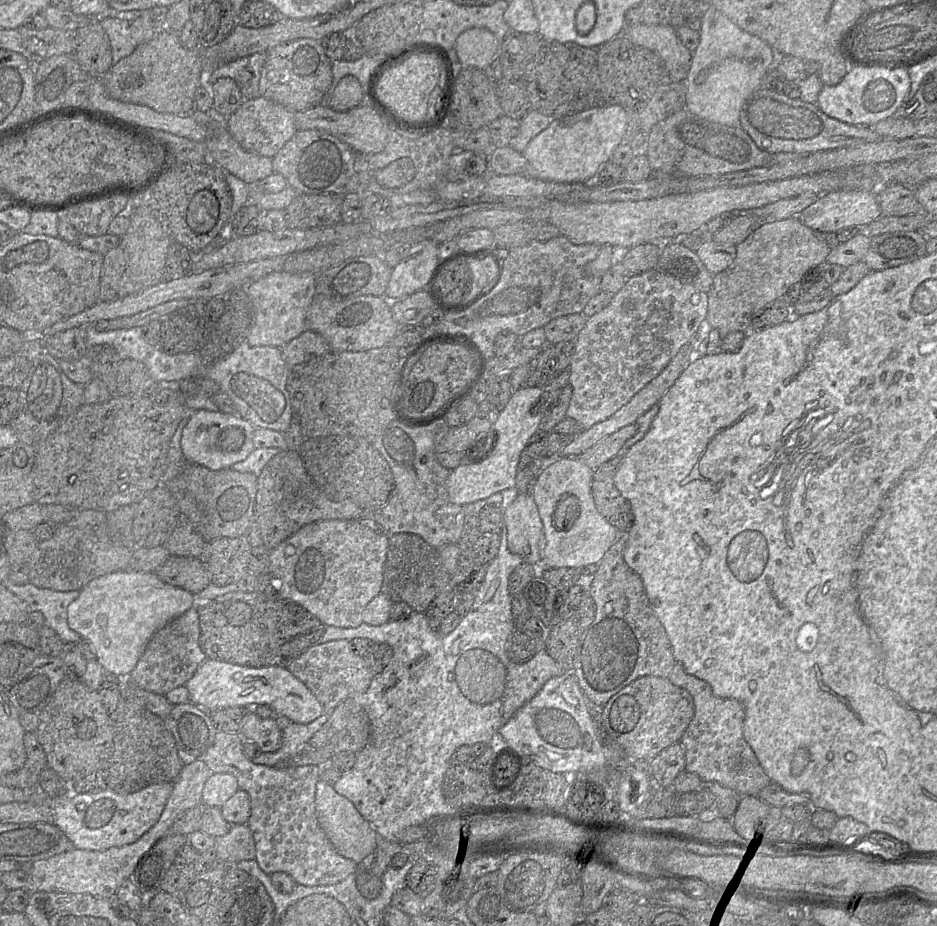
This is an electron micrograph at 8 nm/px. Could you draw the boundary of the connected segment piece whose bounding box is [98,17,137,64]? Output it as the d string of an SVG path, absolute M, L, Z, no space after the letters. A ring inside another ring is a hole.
M103 17L98 20L110 41L112 64L134 51L137 45L130 36L130 22L128 20L116 17Z

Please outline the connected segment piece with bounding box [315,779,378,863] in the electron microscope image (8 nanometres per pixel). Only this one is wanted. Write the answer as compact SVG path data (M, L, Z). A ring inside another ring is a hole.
M321 779L316 784L315 810L319 825L341 856L361 863L374 852L378 844L376 831L351 801L338 794L331 784Z

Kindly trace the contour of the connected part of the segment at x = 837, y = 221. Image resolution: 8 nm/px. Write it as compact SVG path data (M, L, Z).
M838 190L821 195L799 214L798 219L814 231L828 233L850 227L863 228L880 216L882 212L876 193L864 190Z

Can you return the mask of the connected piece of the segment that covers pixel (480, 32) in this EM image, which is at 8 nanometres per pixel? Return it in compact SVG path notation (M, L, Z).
M471 28L462 32L454 49L463 68L485 70L500 55L498 39L485 28Z

